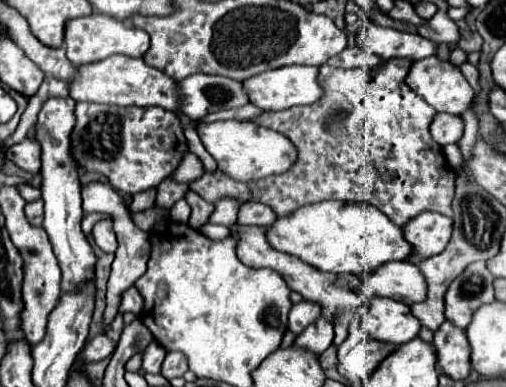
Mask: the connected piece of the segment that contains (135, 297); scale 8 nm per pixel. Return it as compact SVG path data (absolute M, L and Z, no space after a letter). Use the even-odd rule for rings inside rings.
M128 288L124 290L124 296L120 298L120 304L118 304L118 314L124 314L124 312L134 312L136 316L140 314L140 306L142 306L142 300L140 300L140 292L136 292L136 288Z

